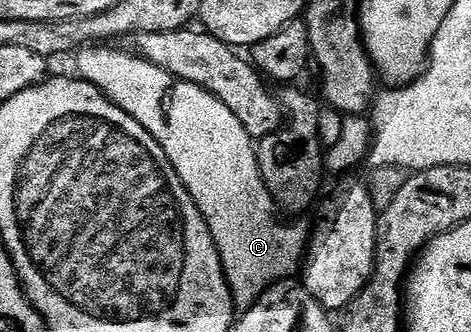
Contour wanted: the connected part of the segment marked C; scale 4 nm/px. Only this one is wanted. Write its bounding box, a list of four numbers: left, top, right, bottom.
[75,45,310,309]

